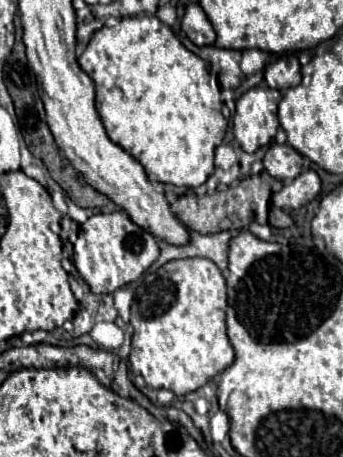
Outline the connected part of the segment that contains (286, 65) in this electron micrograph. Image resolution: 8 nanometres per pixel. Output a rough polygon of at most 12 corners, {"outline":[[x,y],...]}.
{"outline":[[284,54],[266,66],[270,88],[286,92],[302,80],[300,62]]}

